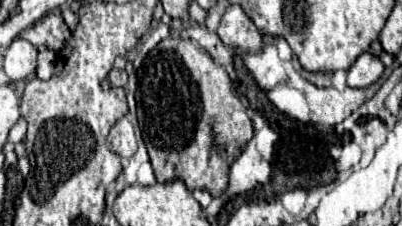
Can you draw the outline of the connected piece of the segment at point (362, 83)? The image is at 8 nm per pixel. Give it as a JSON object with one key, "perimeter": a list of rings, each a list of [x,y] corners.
{"perimeter":[[[365,51],[361,57],[357,57],[353,67],[347,71],[347,85],[355,89],[369,87],[383,75],[383,69],[385,69],[383,63],[375,55]]]}

